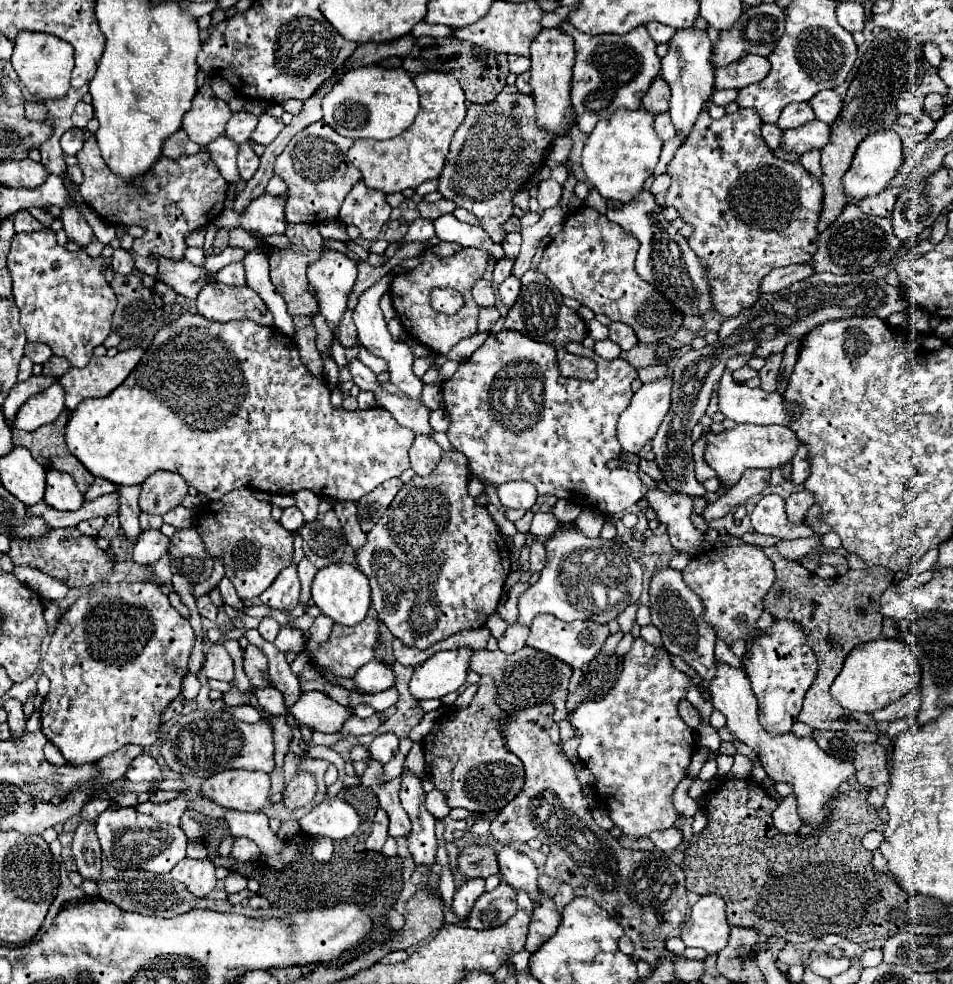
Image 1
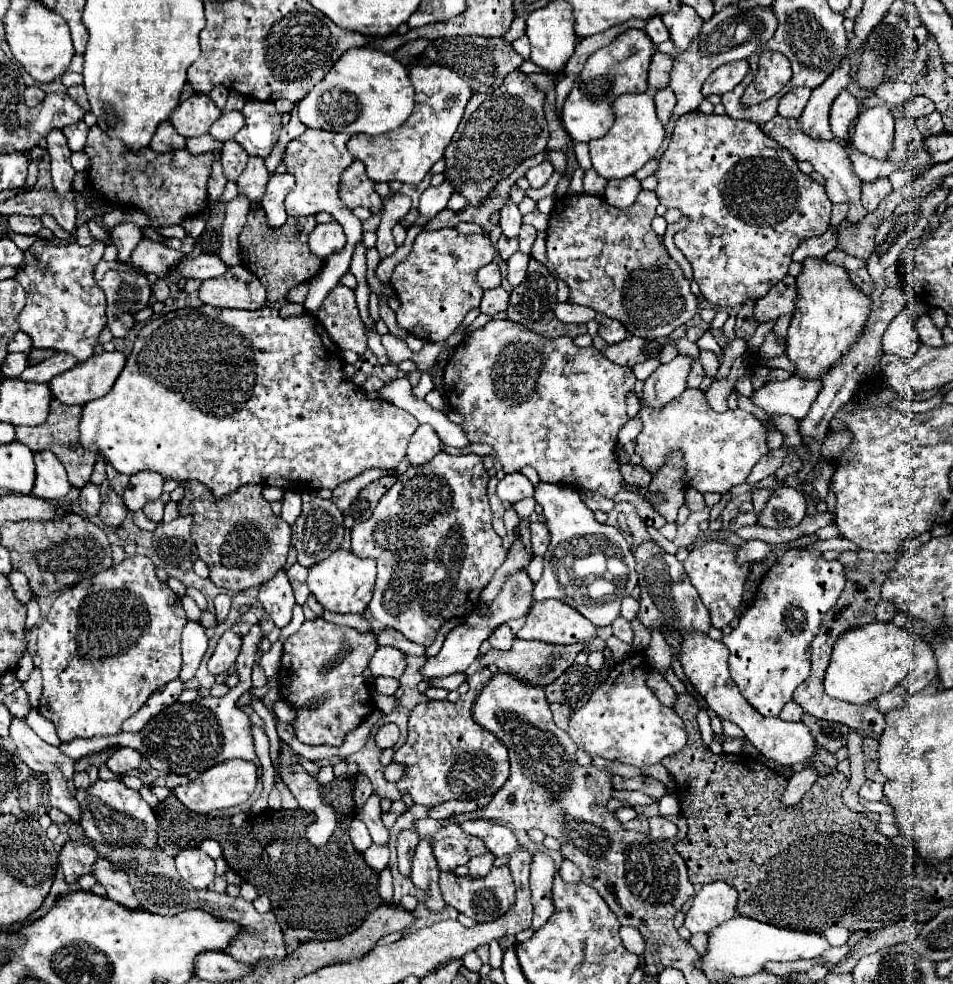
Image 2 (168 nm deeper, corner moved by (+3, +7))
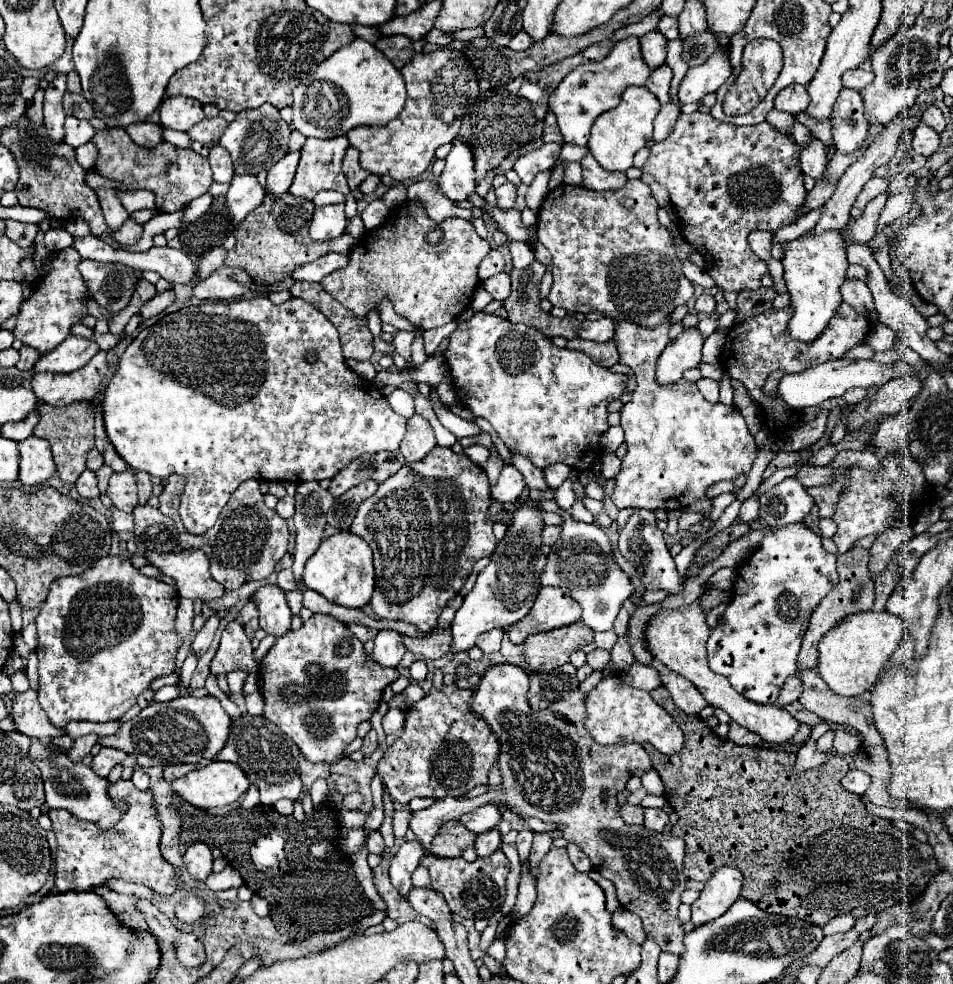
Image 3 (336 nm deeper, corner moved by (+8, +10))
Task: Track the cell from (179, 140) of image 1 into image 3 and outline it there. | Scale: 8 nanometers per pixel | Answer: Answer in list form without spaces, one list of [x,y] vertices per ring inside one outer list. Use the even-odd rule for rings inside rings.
[[[140,122],[140,124],[130,124],[126,128],[128,136],[142,148],[154,148],[160,142],[164,142],[162,138],[162,124],[154,124],[154,122]]]

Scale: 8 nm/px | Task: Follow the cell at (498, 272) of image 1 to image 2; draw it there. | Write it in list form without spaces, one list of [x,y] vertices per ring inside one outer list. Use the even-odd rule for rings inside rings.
[[[501,235],[497,241],[497,249],[503,259],[509,259],[517,251],[517,239],[505,239],[505,235]]]

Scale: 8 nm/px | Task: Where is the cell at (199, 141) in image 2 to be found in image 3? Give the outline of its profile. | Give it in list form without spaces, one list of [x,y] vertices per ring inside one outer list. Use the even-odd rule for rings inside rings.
[[[164,130],[164,140],[178,146],[178,148],[190,148],[192,140],[186,132],[176,132],[176,130]]]

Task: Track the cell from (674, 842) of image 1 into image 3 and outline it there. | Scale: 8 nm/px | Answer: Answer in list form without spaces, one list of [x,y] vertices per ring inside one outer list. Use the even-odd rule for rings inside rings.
[[[646,808],[646,812],[644,812],[644,826],[646,826],[648,830],[662,832],[666,824],[668,824],[668,814],[666,814],[664,810],[652,810],[652,808]]]

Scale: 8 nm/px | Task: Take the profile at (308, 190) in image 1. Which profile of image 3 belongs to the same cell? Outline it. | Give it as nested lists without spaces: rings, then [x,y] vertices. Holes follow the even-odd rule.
[[[336,136],[332,140],[320,140],[320,138],[306,138],[306,144],[302,146],[300,150],[300,162],[298,162],[298,170],[296,170],[296,176],[294,176],[294,182],[290,186],[290,194],[292,196],[300,196],[300,198],[306,198],[306,200],[312,200],[320,190],[336,190],[336,192],[342,192],[346,196],[346,218],[352,220],[356,214],[358,214],[358,204],[356,204],[356,198],[352,196],[348,184],[346,184],[346,178],[342,174],[342,158],[346,154],[346,148],[348,148],[348,138],[346,136]]]

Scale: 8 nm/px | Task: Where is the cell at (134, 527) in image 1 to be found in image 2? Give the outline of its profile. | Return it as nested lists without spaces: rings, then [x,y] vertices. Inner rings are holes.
[[[107,463],[107,479],[109,479],[109,483],[113,485],[113,489],[115,489],[115,493],[117,495],[121,495],[121,491],[127,487],[127,483],[129,483],[129,477],[127,475],[121,475],[119,471],[115,471],[109,463]]]

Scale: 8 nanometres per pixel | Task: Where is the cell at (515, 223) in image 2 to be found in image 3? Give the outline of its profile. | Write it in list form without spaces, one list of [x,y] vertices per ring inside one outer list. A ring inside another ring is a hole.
[[[506,182],[504,186],[496,188],[496,206],[500,210],[504,210],[504,212],[510,210],[514,206],[514,200],[516,200],[516,186],[514,184]]]

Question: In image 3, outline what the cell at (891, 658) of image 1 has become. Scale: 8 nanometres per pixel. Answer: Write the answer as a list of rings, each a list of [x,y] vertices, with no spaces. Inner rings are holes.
[[[858,612],[846,616],[828,632],[818,646],[818,674],[828,688],[840,696],[860,696],[876,686],[888,660],[896,652],[904,632],[904,622],[890,612]]]

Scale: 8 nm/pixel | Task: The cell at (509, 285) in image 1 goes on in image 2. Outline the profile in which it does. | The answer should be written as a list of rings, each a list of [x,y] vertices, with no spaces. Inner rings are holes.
[[[515,251],[509,259],[507,259],[507,279],[513,287],[517,287],[525,275],[527,275],[527,263],[529,263],[529,255],[521,253],[521,251]]]

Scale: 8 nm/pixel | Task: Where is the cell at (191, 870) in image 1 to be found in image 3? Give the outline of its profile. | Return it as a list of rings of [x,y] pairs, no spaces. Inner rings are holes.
[[[194,842],[184,852],[184,864],[194,880],[206,880],[212,874],[212,854],[204,842]]]

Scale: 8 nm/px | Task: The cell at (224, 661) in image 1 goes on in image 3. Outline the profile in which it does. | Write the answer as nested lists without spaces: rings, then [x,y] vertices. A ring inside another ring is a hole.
[[[228,622],[222,630],[218,652],[210,664],[212,674],[228,674],[232,670],[242,670],[246,674],[258,672],[258,662],[254,660],[254,648],[238,622]]]

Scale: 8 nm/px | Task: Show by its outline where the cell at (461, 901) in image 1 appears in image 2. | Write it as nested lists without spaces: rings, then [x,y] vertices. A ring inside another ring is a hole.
[[[489,851],[485,853],[485,855],[477,855],[477,857],[473,857],[469,863],[467,863],[467,867],[469,867],[469,875],[471,877],[481,877],[481,875],[487,875],[489,873],[489,869],[493,867],[493,855],[489,855]]]

